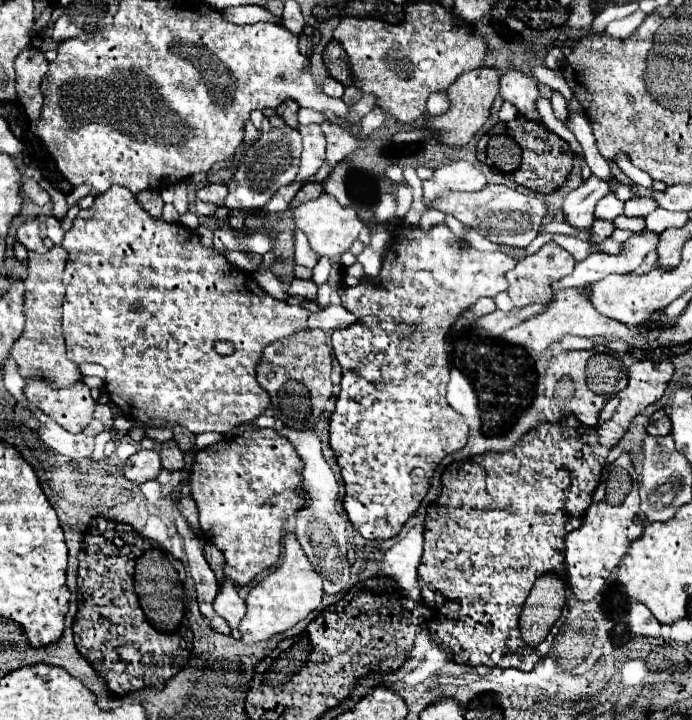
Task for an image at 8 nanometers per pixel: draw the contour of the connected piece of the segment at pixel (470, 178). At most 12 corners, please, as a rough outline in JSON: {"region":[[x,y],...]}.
{"region":[[448,161],[424,181],[422,203],[486,185],[474,163]]}

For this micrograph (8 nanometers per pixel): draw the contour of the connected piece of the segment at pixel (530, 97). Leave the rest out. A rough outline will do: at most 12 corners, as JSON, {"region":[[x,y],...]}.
{"region":[[510,65],[500,97],[524,117],[540,121],[536,81]]}

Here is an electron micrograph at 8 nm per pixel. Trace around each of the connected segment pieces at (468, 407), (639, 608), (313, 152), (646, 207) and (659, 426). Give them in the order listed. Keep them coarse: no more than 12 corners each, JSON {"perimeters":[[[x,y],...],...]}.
{"perimeters":[[[450,369],[448,403],[464,417],[478,415],[470,381]],[[630,603],[626,623],[634,635],[660,637],[662,625],[642,603]],[[320,125],[302,127],[302,159],[294,183],[312,181],[324,163]],[[634,197],[624,203],[626,217],[646,217],[656,209],[656,201]],[[664,409],[652,415],[648,431],[652,435],[668,435],[670,419]]]}

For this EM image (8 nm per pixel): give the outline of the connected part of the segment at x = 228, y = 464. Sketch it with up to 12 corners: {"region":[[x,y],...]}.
{"region":[[250,429],[196,453],[200,529],[246,585],[306,507],[290,441]]}

